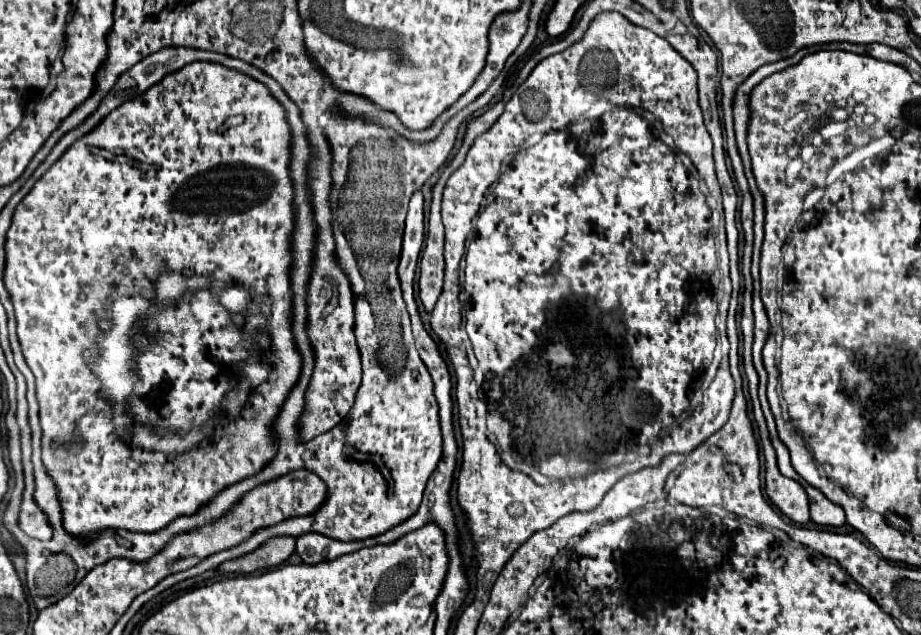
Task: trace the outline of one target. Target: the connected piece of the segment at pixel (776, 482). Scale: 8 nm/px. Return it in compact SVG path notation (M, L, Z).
M753 404L753 414L759 426L763 454L765 454L765 492L769 500L795 524L807 524L809 518L809 500L803 486L791 478L785 478L775 460L775 450L769 440L765 416L761 412L761 404Z

